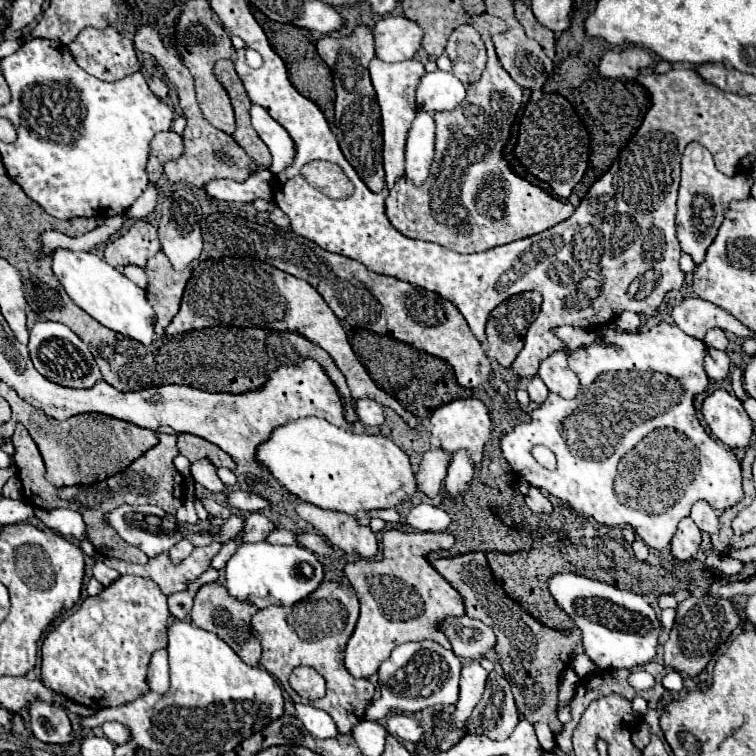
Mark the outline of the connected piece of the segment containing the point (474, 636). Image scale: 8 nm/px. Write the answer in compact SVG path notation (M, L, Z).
M468 616L448 618L444 622L444 630L452 642L452 650L460 658L480 660L486 652L496 648L496 634L480 620L472 620Z

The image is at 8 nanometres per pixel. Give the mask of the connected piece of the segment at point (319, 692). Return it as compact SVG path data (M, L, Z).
M298 666L292 674L290 674L290 686L304 698L314 702L316 698L322 698L326 694L326 686L324 686L324 678L308 666Z

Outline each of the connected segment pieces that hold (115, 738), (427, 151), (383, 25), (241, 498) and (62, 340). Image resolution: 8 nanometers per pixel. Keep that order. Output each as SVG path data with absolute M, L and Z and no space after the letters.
M104 722L102 724L102 732L114 744L124 744L128 740L128 736L130 736L128 728L124 724L120 724L120 722Z
M418 112L410 126L406 142L406 178L420 186L430 172L434 158L434 118L428 112Z
M382 16L374 26L376 56L384 62L402 62L410 60L422 42L424 30L414 20L406 16Z
M230 492L228 504L236 506L244 512L256 512L256 510L270 508L270 500L264 498L262 494L256 494L256 492Z
M50 320L36 322L34 328L30 330L28 350L34 362L34 368L54 384L60 384L66 388L92 388L92 384L100 380L100 370L96 366L96 360L90 348L66 324L50 322Z

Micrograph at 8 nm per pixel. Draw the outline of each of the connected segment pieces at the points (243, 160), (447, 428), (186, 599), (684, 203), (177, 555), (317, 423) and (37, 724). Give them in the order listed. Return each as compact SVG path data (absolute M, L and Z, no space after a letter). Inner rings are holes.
M138 24L136 34L133 38L136 48L140 52L148 52L156 58L156 62L164 68L168 80L176 86L178 90L178 98L180 98L180 106L184 110L184 116L188 120L186 124L186 130L184 130L184 154L178 158L178 160L172 160L164 166L164 172L166 176L172 180L172 182L184 182L184 184L192 184L196 188L204 188L204 184L208 184L208 180L214 180L214 178L230 178L230 180L236 180L236 182L242 182L250 176L250 156L236 144L236 140L230 136L230 134L224 134L220 132L218 128L214 128L204 116L202 116L202 110L200 110L200 104L196 100L196 92L194 92L194 80L192 80L192 74L188 72L188 68L184 66L184 62L172 54L162 38L160 38L160 32L152 26L146 26L146 24Z
M458 399L435 409L431 415L432 436L440 442L440 448L444 448L444 452L450 454L450 458L458 452L458 450L466 450L472 464L480 464L482 462L482 450L486 440L490 438L490 430L492 430L492 421L489 416L488 408L478 399Z
M188 590L172 594L168 598L168 608L170 608L170 612L172 612L174 618L184 620L190 614L190 610L192 610L192 594Z
M692 142L684 150L682 156L682 182L678 190L678 240L682 246L682 252L688 252L694 262L702 262L706 248L712 244L724 214L728 210L728 204L732 200L744 200L750 196L752 188L752 174L750 172L738 172L736 176L724 176L716 170L711 153L700 143ZM696 196L704 196L708 202L692 202Z
M180 540L178 544L174 544L174 546L170 548L170 560L172 560L174 564L180 564L180 560L184 560L192 550L194 550L194 546L192 546L188 540Z
M302 418L276 428L268 442L260 444L256 460L300 500L346 514L394 508L416 492L412 462L390 438L354 434L322 418Z
M36 700L28 704L30 728L40 742L46 744L70 744L74 740L72 720L66 708Z

